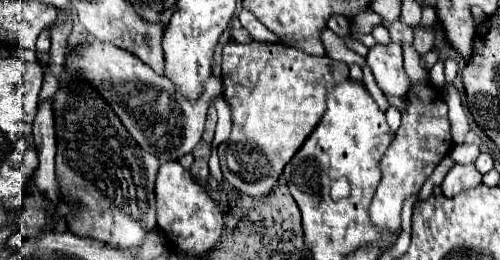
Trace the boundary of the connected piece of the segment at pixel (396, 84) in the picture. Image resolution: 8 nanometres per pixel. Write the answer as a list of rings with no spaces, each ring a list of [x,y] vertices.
[[[399,43],[375,45],[367,55],[367,65],[385,97],[403,97],[409,89],[409,79],[403,69],[403,55]]]

